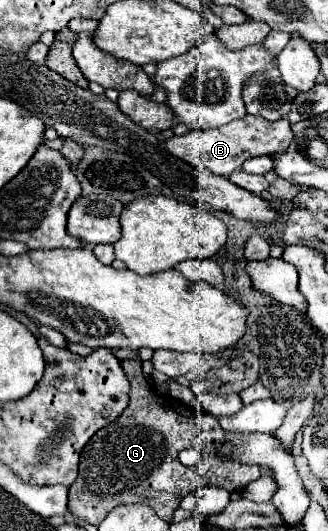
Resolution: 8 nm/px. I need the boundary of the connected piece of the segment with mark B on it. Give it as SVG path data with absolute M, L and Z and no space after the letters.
M244 116L240 120L234 120L226 126L214 128L214 130L190 130L184 136L172 136L166 140L166 150L172 156L176 156L192 166L206 168L212 174L230 176L230 172L236 172L242 168L244 158L286 152L292 140L294 140L294 134L292 134L290 122L286 118L282 118L278 122L268 122L268 120L262 120L260 116Z

